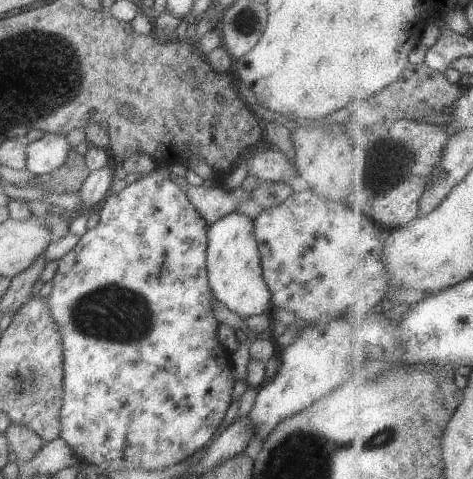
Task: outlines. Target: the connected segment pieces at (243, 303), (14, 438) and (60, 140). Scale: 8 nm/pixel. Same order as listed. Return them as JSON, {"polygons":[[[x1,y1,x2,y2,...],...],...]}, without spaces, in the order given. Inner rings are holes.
{"polygons":[[[237,211,226,214,209,226,207,240,206,268,213,298,243,319,268,313,272,307,271,293,264,281,258,242,254,238,254,220]],[[11,423,8,429,4,432,10,452,16,455,17,461,28,462,32,460,40,450,44,447,44,440,38,437,30,428]],[[46,133,40,140,26,142,26,166,34,176,50,174,60,168,72,149,66,135]]]}

